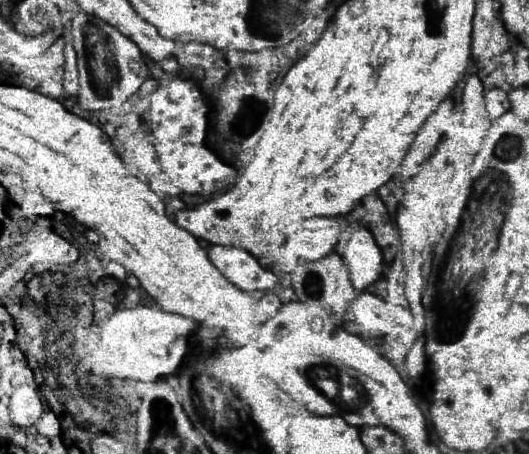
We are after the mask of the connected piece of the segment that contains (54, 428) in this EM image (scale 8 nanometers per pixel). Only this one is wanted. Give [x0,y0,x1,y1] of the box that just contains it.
[35,410,59,438]

